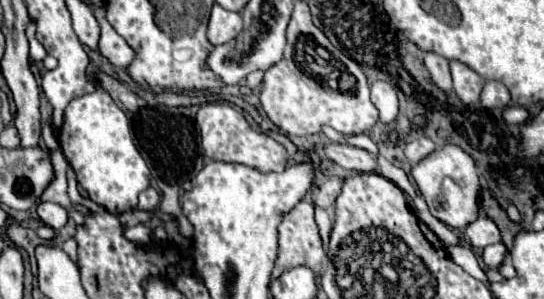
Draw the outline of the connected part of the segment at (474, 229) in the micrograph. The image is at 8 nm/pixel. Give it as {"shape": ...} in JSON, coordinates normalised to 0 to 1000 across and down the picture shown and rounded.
{"shape":[[[882,722],[875,742],[868,742],[853,783],[860,789],[860,809],[875,829],[893,829],[901,816],[912,816],[923,803],[919,789],[919,769],[912,756],[912,742],[897,722]]]}

